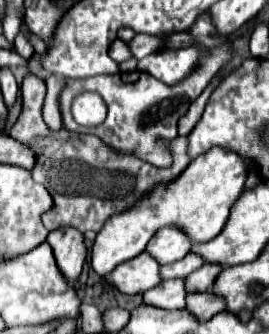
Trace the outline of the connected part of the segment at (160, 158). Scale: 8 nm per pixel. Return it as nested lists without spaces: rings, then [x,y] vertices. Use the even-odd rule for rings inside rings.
[[[232,43],[216,45],[216,47],[202,47],[206,51],[204,59],[192,69],[192,73],[176,83],[176,85],[164,85],[150,73],[116,73],[116,75],[100,75],[100,77],[88,77],[88,79],[68,79],[68,87],[60,95],[60,109],[64,117],[64,127],[76,133],[94,133],[102,137],[110,147],[122,151],[122,153],[136,153],[144,161],[156,165],[156,167],[170,167],[172,155],[170,155],[170,141],[178,137],[178,119],[188,111],[194,99],[200,97],[200,93],[208,87],[212,77],[222,71],[222,67],[234,57]],[[82,91],[96,91],[102,95],[102,99],[108,105],[108,117],[98,127],[82,127],[72,119],[70,103],[74,95]]]

